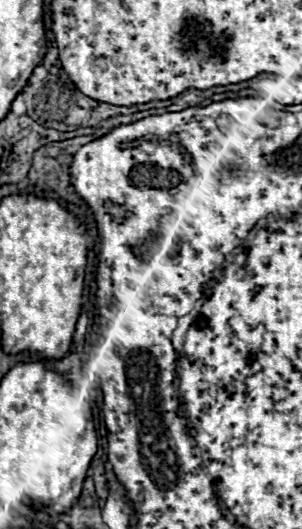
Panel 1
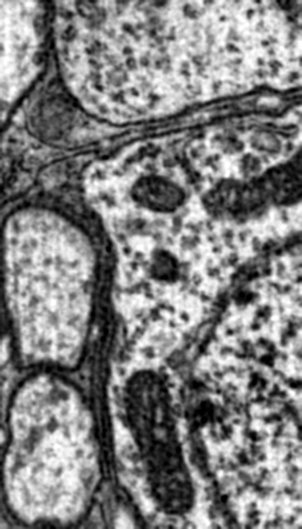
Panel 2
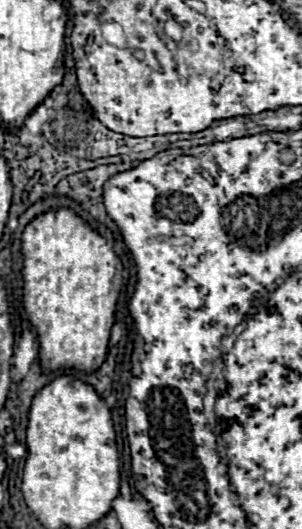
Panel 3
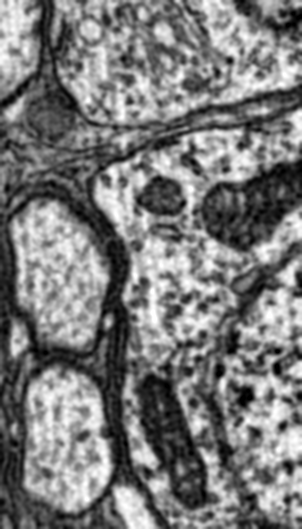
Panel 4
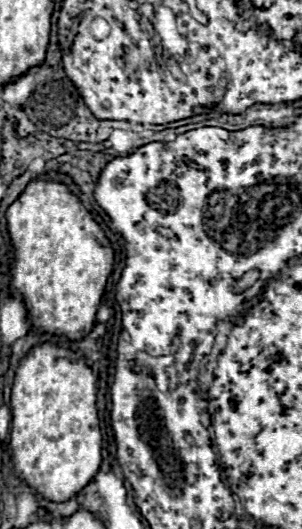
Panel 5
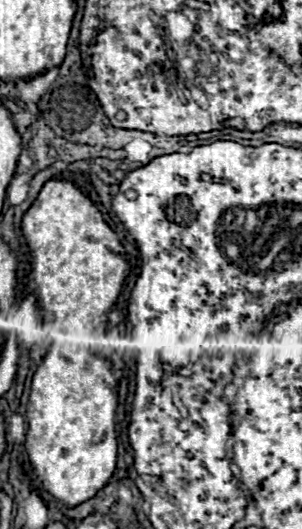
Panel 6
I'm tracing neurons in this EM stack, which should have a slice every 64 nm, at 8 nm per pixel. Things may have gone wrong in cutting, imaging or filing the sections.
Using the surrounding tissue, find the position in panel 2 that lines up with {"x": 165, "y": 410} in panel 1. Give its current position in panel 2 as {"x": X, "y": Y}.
{"x": 171, "y": 435}

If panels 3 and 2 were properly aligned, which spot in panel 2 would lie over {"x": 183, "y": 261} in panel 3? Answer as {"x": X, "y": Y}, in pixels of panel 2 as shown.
{"x": 165, "y": 249}

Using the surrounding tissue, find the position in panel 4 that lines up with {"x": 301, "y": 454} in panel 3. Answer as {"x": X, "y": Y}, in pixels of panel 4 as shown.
{"x": 295, "y": 437}

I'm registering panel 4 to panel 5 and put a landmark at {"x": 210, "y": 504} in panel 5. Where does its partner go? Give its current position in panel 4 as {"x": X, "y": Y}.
{"x": 226, "y": 502}

